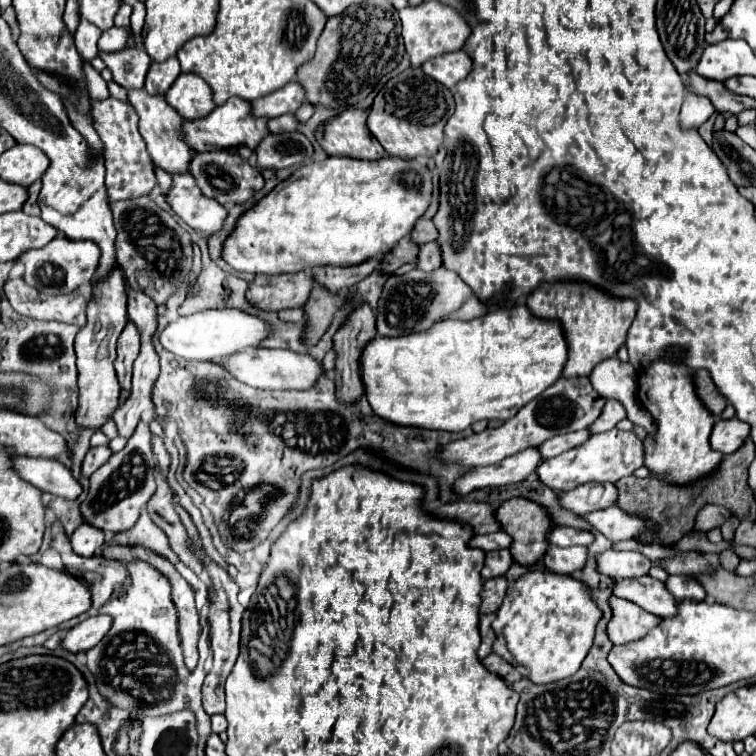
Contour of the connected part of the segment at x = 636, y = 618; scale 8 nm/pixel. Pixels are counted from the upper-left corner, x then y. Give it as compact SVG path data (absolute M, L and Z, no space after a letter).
M610 597L610 605L612 605L612 619L608 623L608 637L614 645L626 645L638 641L662 623L660 617L640 609L638 605L632 605L632 601Z

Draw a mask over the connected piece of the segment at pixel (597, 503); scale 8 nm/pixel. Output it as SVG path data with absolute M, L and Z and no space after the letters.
M586 483L578 489L562 493L562 507L586 517L596 509L608 509L618 503L618 489L614 483Z

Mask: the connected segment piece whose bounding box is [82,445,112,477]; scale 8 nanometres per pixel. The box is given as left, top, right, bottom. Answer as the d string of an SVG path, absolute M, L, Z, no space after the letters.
M102 445L102 447L92 447L86 457L84 457L84 465L82 465L82 473L84 475L92 475L96 469L100 469L112 455L112 449L108 445Z

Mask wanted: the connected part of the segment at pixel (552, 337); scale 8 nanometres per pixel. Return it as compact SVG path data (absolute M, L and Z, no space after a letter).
M522 303L498 307L470 321L446 319L428 331L406 337L376 337L362 351L362 381L374 413L398 425L464 431L480 419L506 421L528 401L554 385L568 361L564 329L556 319L540 319Z

